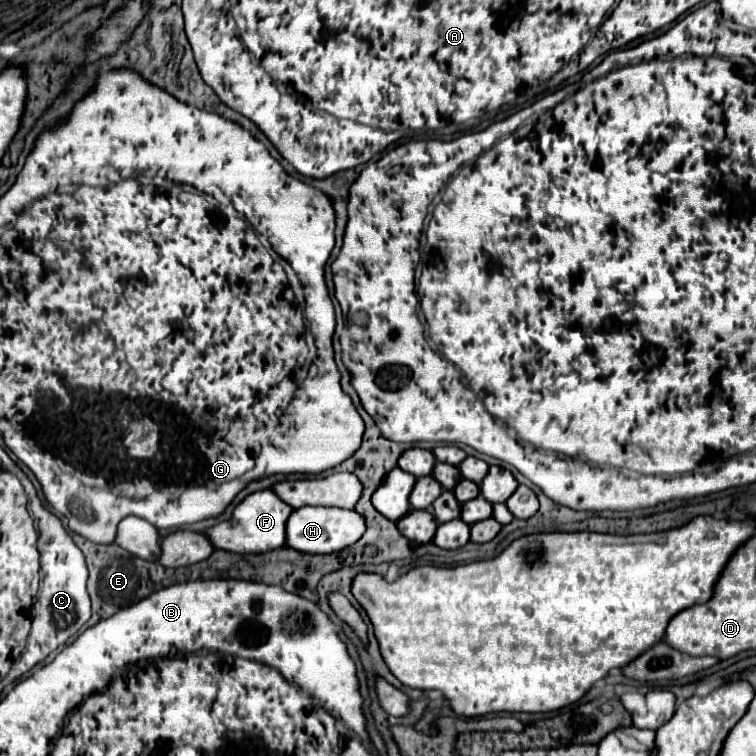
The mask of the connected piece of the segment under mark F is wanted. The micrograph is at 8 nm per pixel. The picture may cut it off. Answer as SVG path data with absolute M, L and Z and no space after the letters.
M260 490L250 496L246 496L236 508L234 516L228 522L220 522L214 528L206 530L204 534L210 538L214 548L238 552L238 554L260 554L260 552L272 552L276 548L282 548L286 544L286 518L294 512L292 506L284 504L278 494L272 490Z

